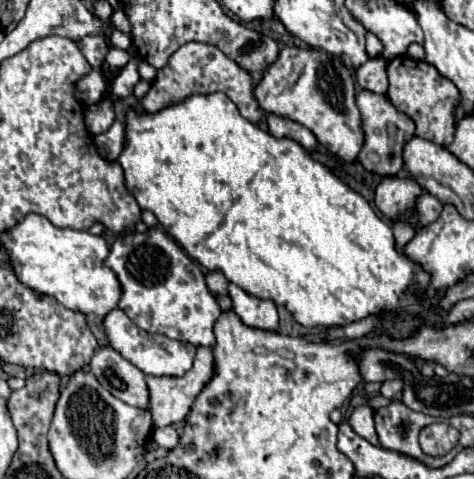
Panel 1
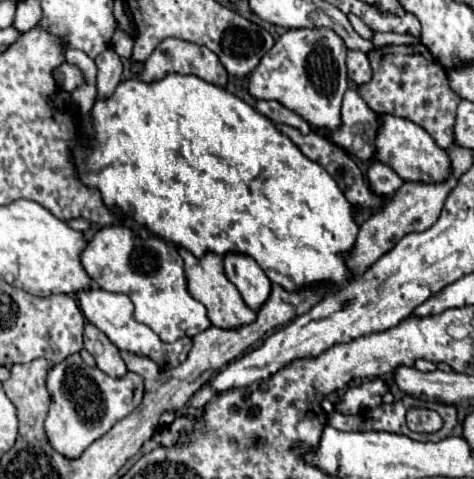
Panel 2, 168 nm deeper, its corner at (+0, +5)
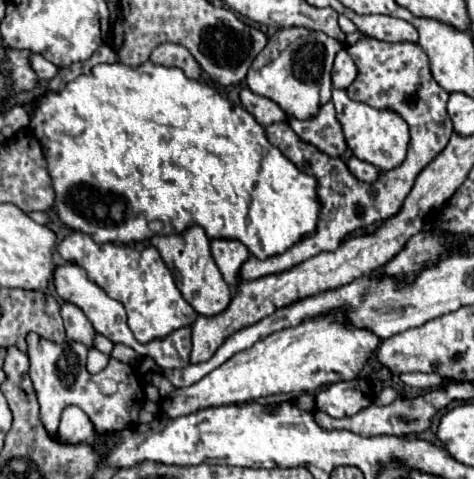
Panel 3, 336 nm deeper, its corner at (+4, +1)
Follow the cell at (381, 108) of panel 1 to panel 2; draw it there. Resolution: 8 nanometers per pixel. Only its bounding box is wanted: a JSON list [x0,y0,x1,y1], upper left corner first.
[314,89,378,159]

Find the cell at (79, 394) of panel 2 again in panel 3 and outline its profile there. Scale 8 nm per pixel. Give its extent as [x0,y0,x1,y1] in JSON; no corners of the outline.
[28,333,144,439]

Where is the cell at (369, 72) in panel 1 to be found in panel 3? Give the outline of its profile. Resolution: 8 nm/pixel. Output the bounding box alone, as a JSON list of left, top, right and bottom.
[332,49,358,89]

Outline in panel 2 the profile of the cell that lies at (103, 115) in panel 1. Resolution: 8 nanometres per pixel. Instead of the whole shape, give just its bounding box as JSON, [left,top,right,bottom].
[94,47,122,99]

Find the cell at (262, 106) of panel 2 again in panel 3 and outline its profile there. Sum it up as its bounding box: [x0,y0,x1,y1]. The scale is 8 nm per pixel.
[240,89,288,127]

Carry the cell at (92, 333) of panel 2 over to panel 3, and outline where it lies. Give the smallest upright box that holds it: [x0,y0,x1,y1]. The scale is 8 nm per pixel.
[60,303,96,349]

